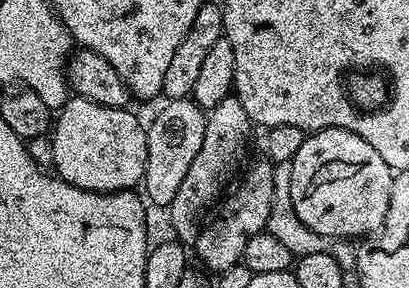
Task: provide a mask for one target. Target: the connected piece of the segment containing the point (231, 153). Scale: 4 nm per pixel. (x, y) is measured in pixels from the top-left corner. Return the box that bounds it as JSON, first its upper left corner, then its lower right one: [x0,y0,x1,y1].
[168,93,254,247]

